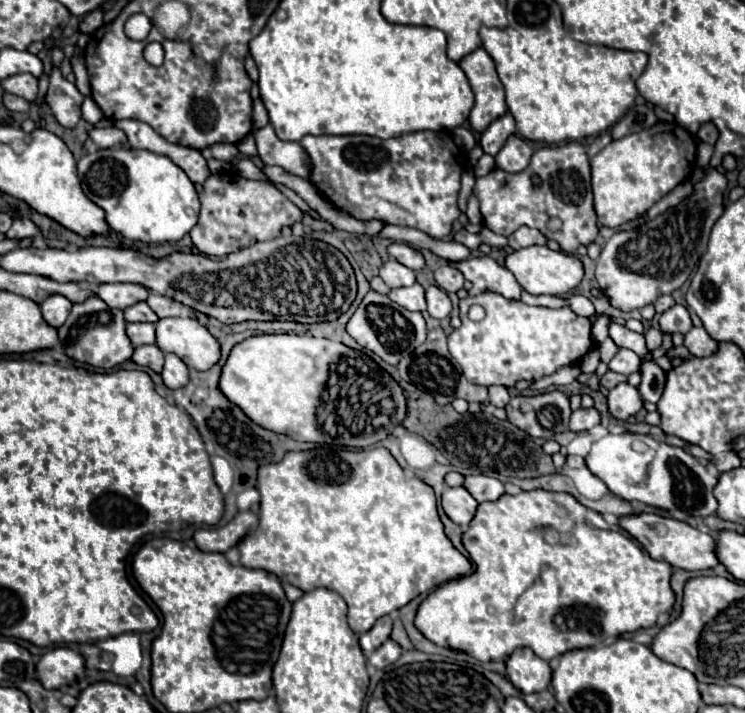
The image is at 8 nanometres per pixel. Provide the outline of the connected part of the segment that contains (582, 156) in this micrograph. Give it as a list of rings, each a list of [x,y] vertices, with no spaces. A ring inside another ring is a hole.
[[[579,142],[537,150],[531,158],[531,164],[517,174],[507,174],[495,168],[487,176],[477,178],[473,192],[481,204],[481,214],[485,220],[483,224],[495,234],[511,236],[519,226],[531,226],[541,230],[547,240],[559,242],[561,250],[567,254],[575,254],[579,246],[589,246],[597,238],[599,226],[593,210],[591,168],[587,152]],[[531,174],[541,176],[541,188],[533,188]],[[551,216],[561,218],[563,228],[559,232],[547,230],[547,220]]]

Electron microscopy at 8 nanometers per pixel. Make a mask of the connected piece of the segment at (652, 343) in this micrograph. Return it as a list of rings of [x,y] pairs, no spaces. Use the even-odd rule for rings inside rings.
[[[649,328],[645,332],[645,340],[647,340],[647,348],[655,350],[655,348],[659,348],[663,344],[663,332],[659,328]]]

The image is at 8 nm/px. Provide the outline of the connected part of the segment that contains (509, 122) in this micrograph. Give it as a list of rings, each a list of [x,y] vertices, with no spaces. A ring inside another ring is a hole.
[[[507,112],[507,114],[503,114],[501,118],[497,118],[495,122],[489,124],[489,128],[481,134],[481,142],[479,142],[479,144],[481,144],[481,148],[483,148],[487,154],[495,156],[495,154],[503,148],[505,140],[507,140],[511,134],[515,134],[515,120],[513,120],[513,116]]]

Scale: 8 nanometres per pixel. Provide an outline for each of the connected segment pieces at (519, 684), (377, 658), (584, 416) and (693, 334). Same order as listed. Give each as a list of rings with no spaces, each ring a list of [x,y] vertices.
[[[517,648],[507,660],[507,678],[523,694],[543,692],[551,684],[551,666],[531,648]]]
[[[387,640],[381,648],[377,648],[369,656],[369,664],[373,664],[375,668],[385,668],[385,666],[393,664],[395,660],[399,660],[399,656],[401,656],[401,646],[395,644],[393,640]]]
[[[579,408],[571,414],[571,420],[569,420],[569,430],[571,432],[587,432],[591,430],[593,426],[599,424],[599,412],[595,408]]]
[[[691,328],[685,334],[683,346],[693,354],[693,356],[709,356],[717,350],[717,342],[707,334],[705,328]]]

